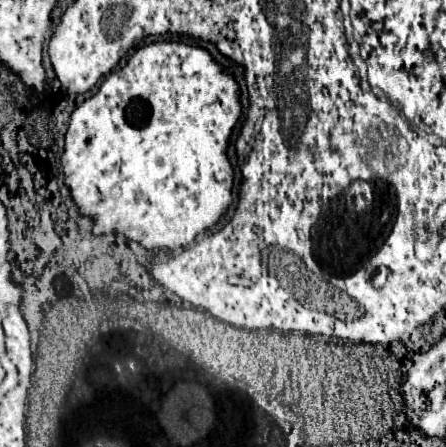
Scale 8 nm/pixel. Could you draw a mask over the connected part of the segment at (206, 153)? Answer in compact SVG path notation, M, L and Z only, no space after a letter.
M161 41L161 43L151 43L145 47L139 47L135 55L127 61L127 65L119 71L113 71L111 75L105 77L103 85L99 87L97 95L91 99L83 101L73 113L71 113L71 123L65 135L65 153L63 153L63 169L65 169L65 183L71 189L71 195L77 203L77 209L81 215L89 215L95 219L93 233L119 233L127 239L139 241L143 247L151 249L153 253L161 253L173 247L183 247L191 243L201 231L207 227L213 227L219 217L227 211L231 205L231 189L233 189L233 169L227 159L227 145L233 127L239 123L241 117L241 103L239 103L239 87L233 75L225 73L213 59L211 55L193 45L185 43L171 43L171 41Z

